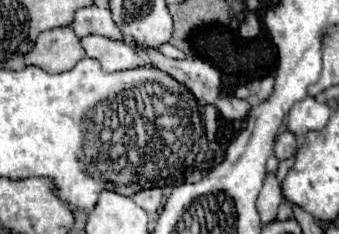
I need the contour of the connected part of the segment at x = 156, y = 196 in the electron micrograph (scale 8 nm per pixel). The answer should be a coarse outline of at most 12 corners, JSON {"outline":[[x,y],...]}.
{"outline":[[162,189],[138,191],[134,203],[156,217],[162,209]]}

